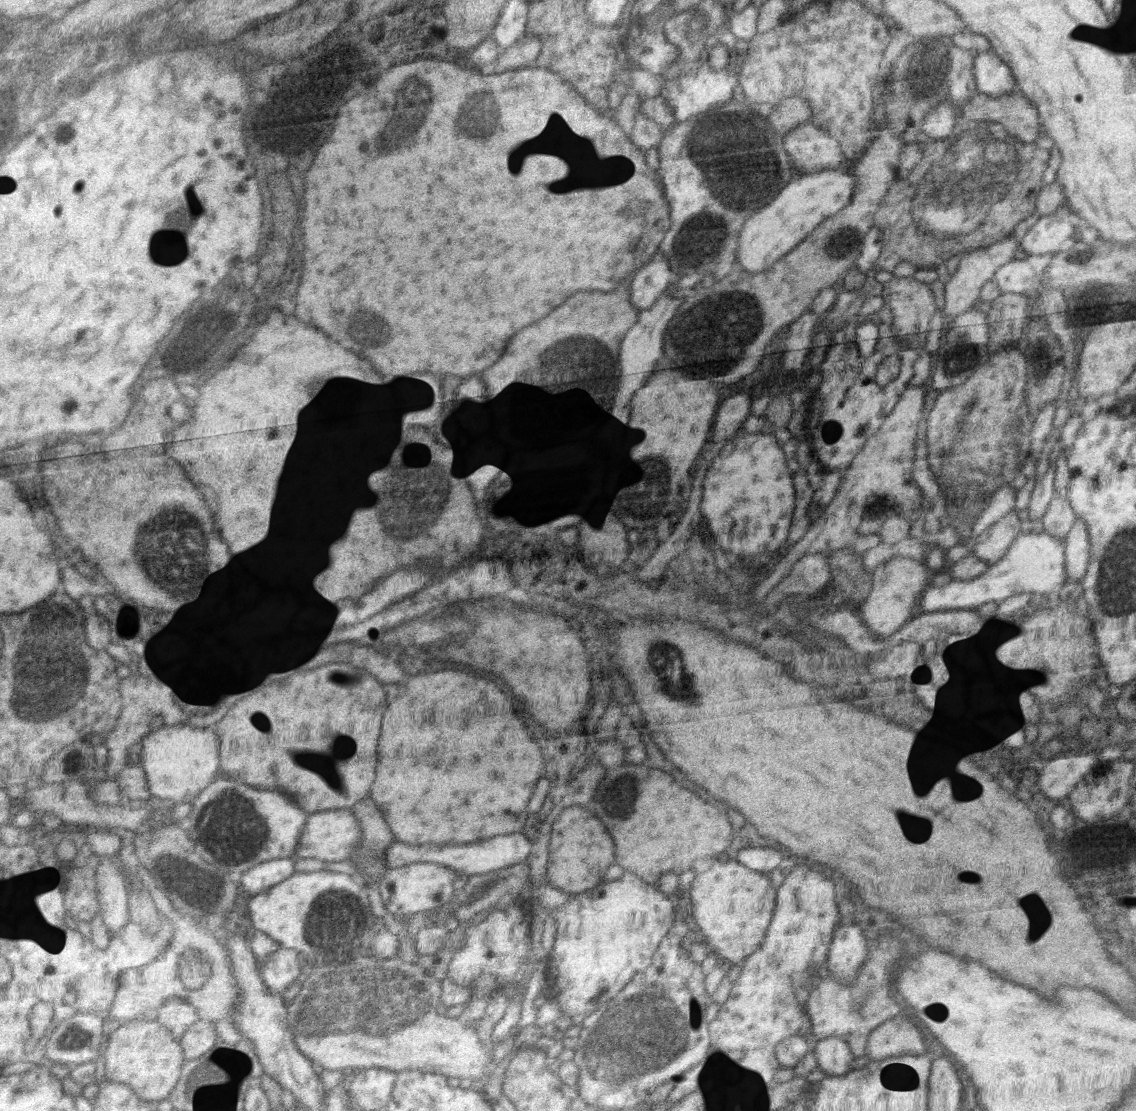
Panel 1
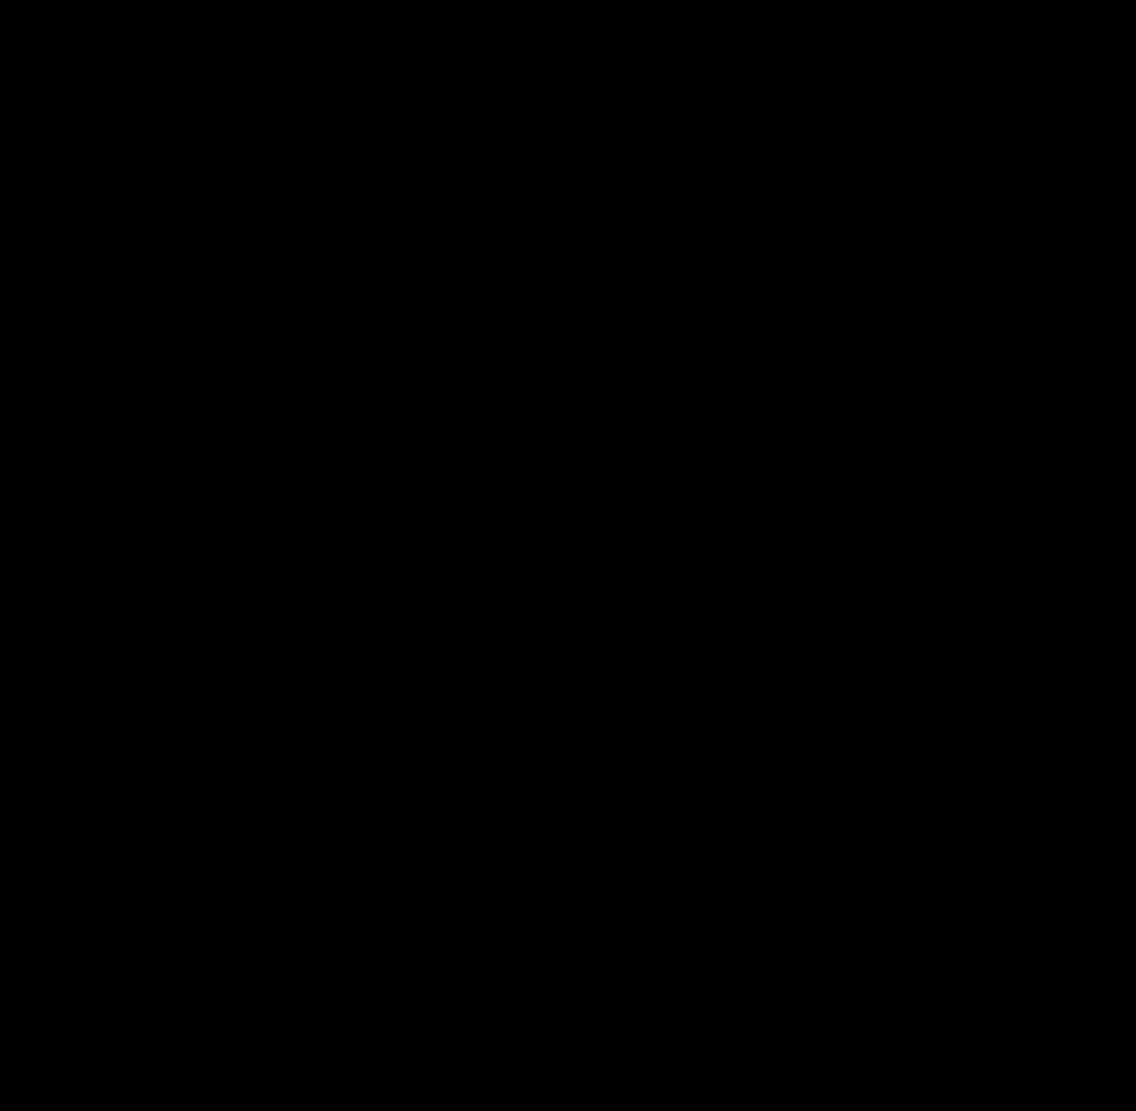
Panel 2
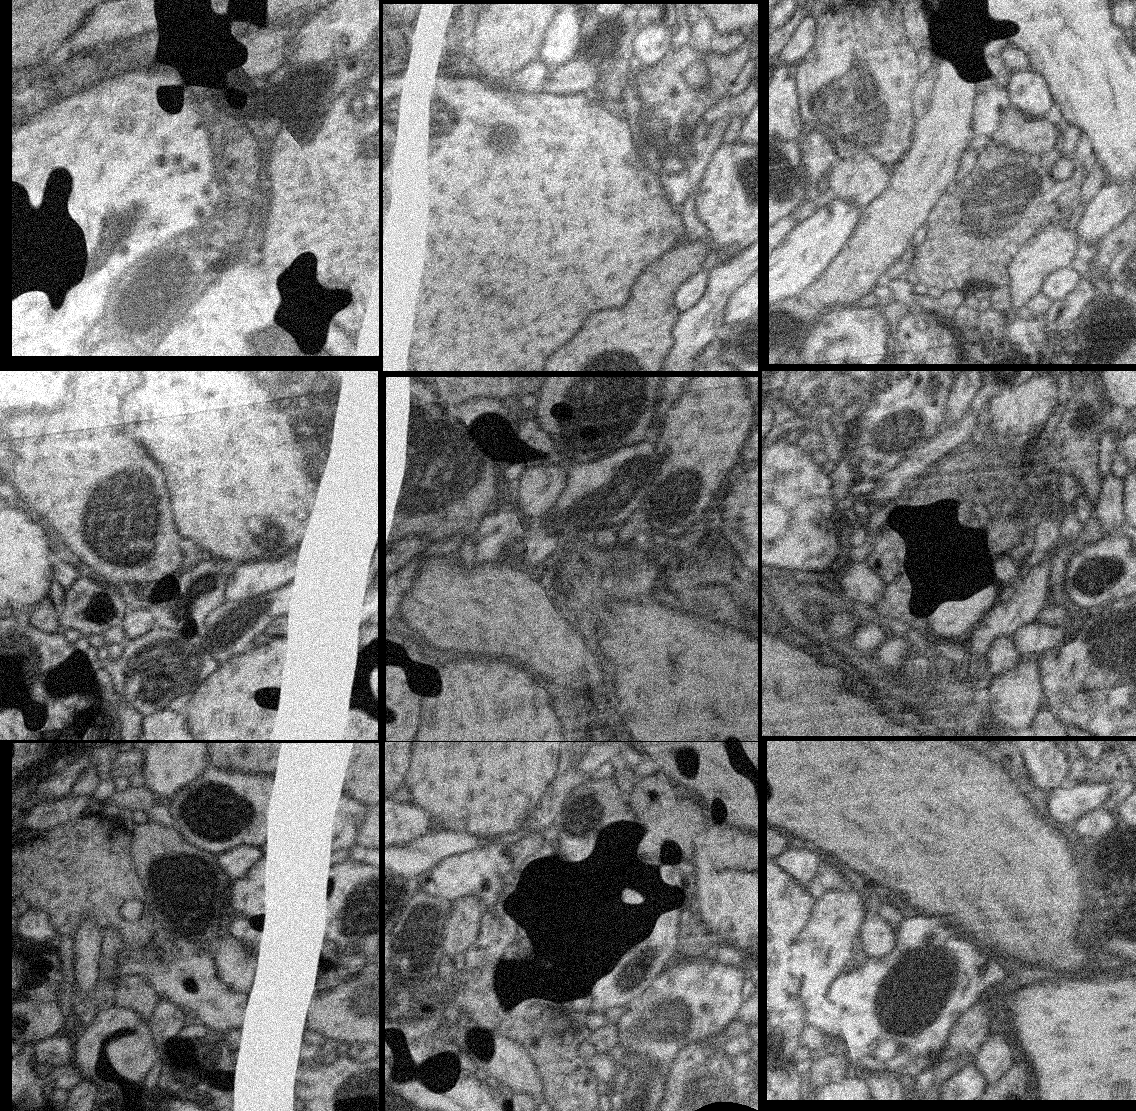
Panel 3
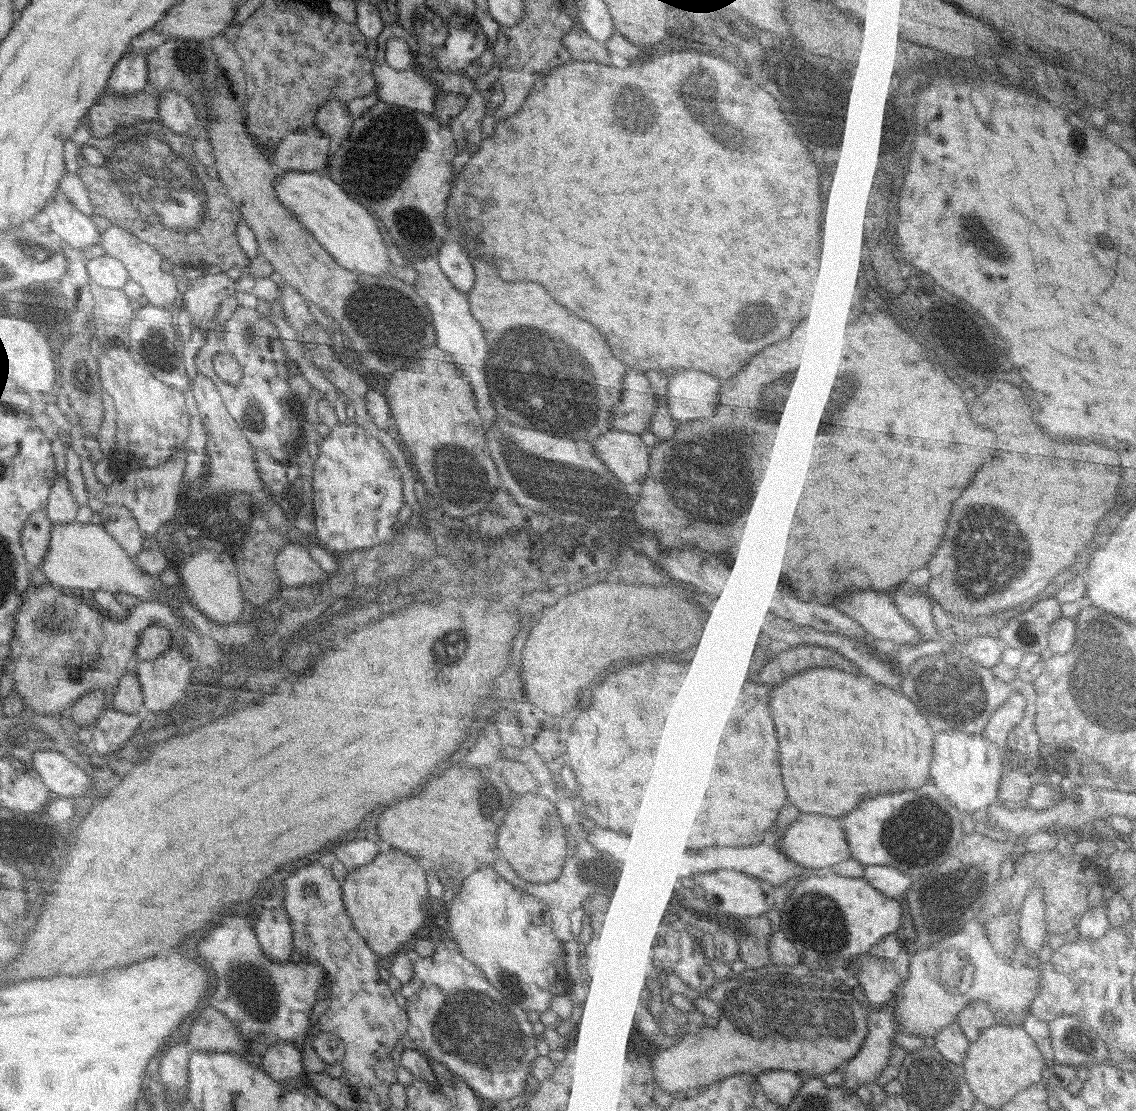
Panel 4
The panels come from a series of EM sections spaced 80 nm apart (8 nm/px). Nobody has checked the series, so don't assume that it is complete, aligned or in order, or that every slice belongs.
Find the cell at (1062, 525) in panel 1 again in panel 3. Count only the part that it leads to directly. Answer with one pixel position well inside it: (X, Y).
(1109, 510)

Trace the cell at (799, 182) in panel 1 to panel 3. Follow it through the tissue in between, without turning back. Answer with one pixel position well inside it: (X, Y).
(807, 249)

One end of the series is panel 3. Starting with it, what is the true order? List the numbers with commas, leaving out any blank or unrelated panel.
3, 4, 1

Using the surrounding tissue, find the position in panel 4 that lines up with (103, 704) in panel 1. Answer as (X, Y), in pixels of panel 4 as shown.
(1050, 709)

